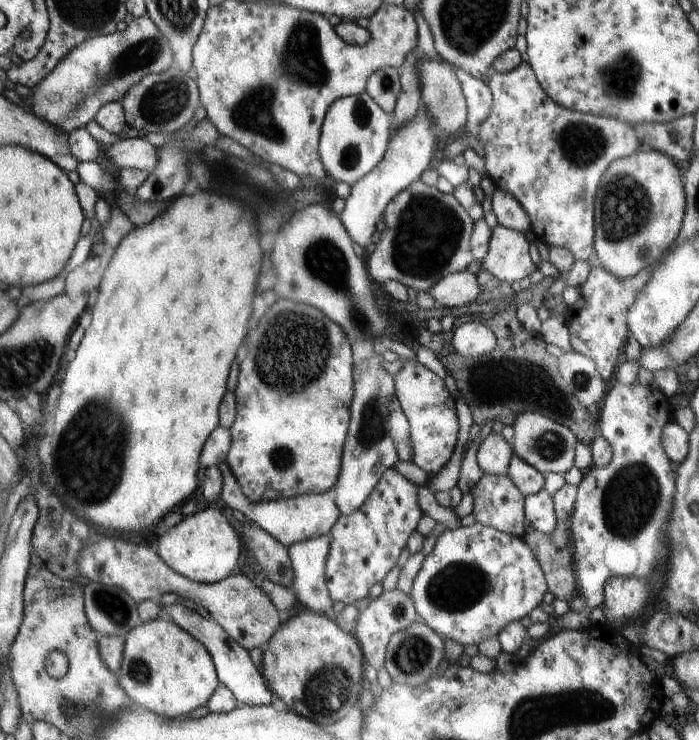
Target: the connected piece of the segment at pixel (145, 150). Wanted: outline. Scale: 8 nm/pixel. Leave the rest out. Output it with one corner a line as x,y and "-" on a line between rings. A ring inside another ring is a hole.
144,135
121,139
103,146
106,156
120,169
140,169
151,173
158,160
157,152

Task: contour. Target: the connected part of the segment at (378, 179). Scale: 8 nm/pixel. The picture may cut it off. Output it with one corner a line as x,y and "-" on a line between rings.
421,108
416,117
391,134
385,158
369,175
351,186
343,212
338,216
352,242
366,250
371,243
370,238
376,232
376,224
382,216
388,203
401,191
406,190
410,184
420,179
424,170
428,169
434,150
437,148
437,136
433,133
431,118

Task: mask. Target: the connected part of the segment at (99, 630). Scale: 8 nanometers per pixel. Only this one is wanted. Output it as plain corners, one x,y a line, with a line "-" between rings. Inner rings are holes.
92,581
83,588
83,603
88,624
100,637
128,635
133,628
141,625
137,602
121,588
112,585
105,585
101,582

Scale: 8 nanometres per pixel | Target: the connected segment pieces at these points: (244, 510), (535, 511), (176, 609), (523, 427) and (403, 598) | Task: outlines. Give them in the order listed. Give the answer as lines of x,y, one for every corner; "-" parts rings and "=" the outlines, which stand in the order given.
226,462
218,464
223,484
221,498
238,513
240,517
248,518
256,523
262,530
265,530
283,544
287,549
293,544
305,542
314,537
328,535
334,523
340,518
340,513
333,499
332,491
320,494
298,495
289,499
278,499
253,503
243,495
236,477
232,474
=
540,490
536,494
528,495
525,498
525,515
532,529
538,529
548,536
554,534
554,528
557,526
557,518
554,512
552,498
548,496
546,490
=
183,604
166,607
168,607
168,614
170,614
172,620
206,648
206,651
212,656
219,682
236,696
240,705
271,705
272,692
262,672
252,662
246,648
242,648
234,638
230,638
230,634
207,613
202,616
203,611
189,610
=
524,412
513,422
513,452
524,462
531,464
540,474
556,473
564,475
575,467
577,439
572,430
535,412
=
398,588
391,591
384,590
380,596
372,599
372,602
359,612
354,631
354,636
362,648
365,663
374,667
376,671
385,667
385,655
390,638
418,620
420,616
412,599

